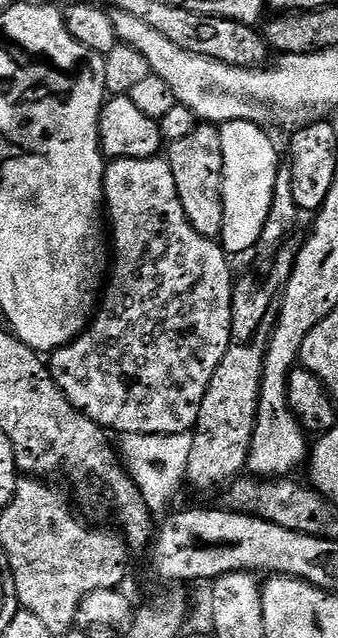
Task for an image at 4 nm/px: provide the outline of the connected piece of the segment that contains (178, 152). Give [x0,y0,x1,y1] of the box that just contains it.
[165,125,225,239]

